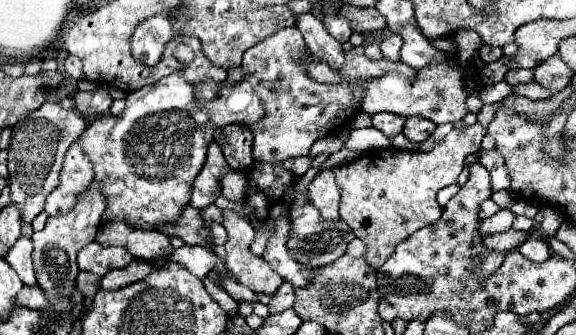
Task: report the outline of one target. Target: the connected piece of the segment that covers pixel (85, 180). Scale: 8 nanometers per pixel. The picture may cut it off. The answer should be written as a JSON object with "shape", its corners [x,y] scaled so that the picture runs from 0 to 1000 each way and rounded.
{"shape":[[[130,421],[113,469],[106,546],[78,600],[82,642],[109,642],[123,630],[134,606],[134,588],[158,552],[158,540],[161,540],[158,481],[144,463],[137,421]]]}

